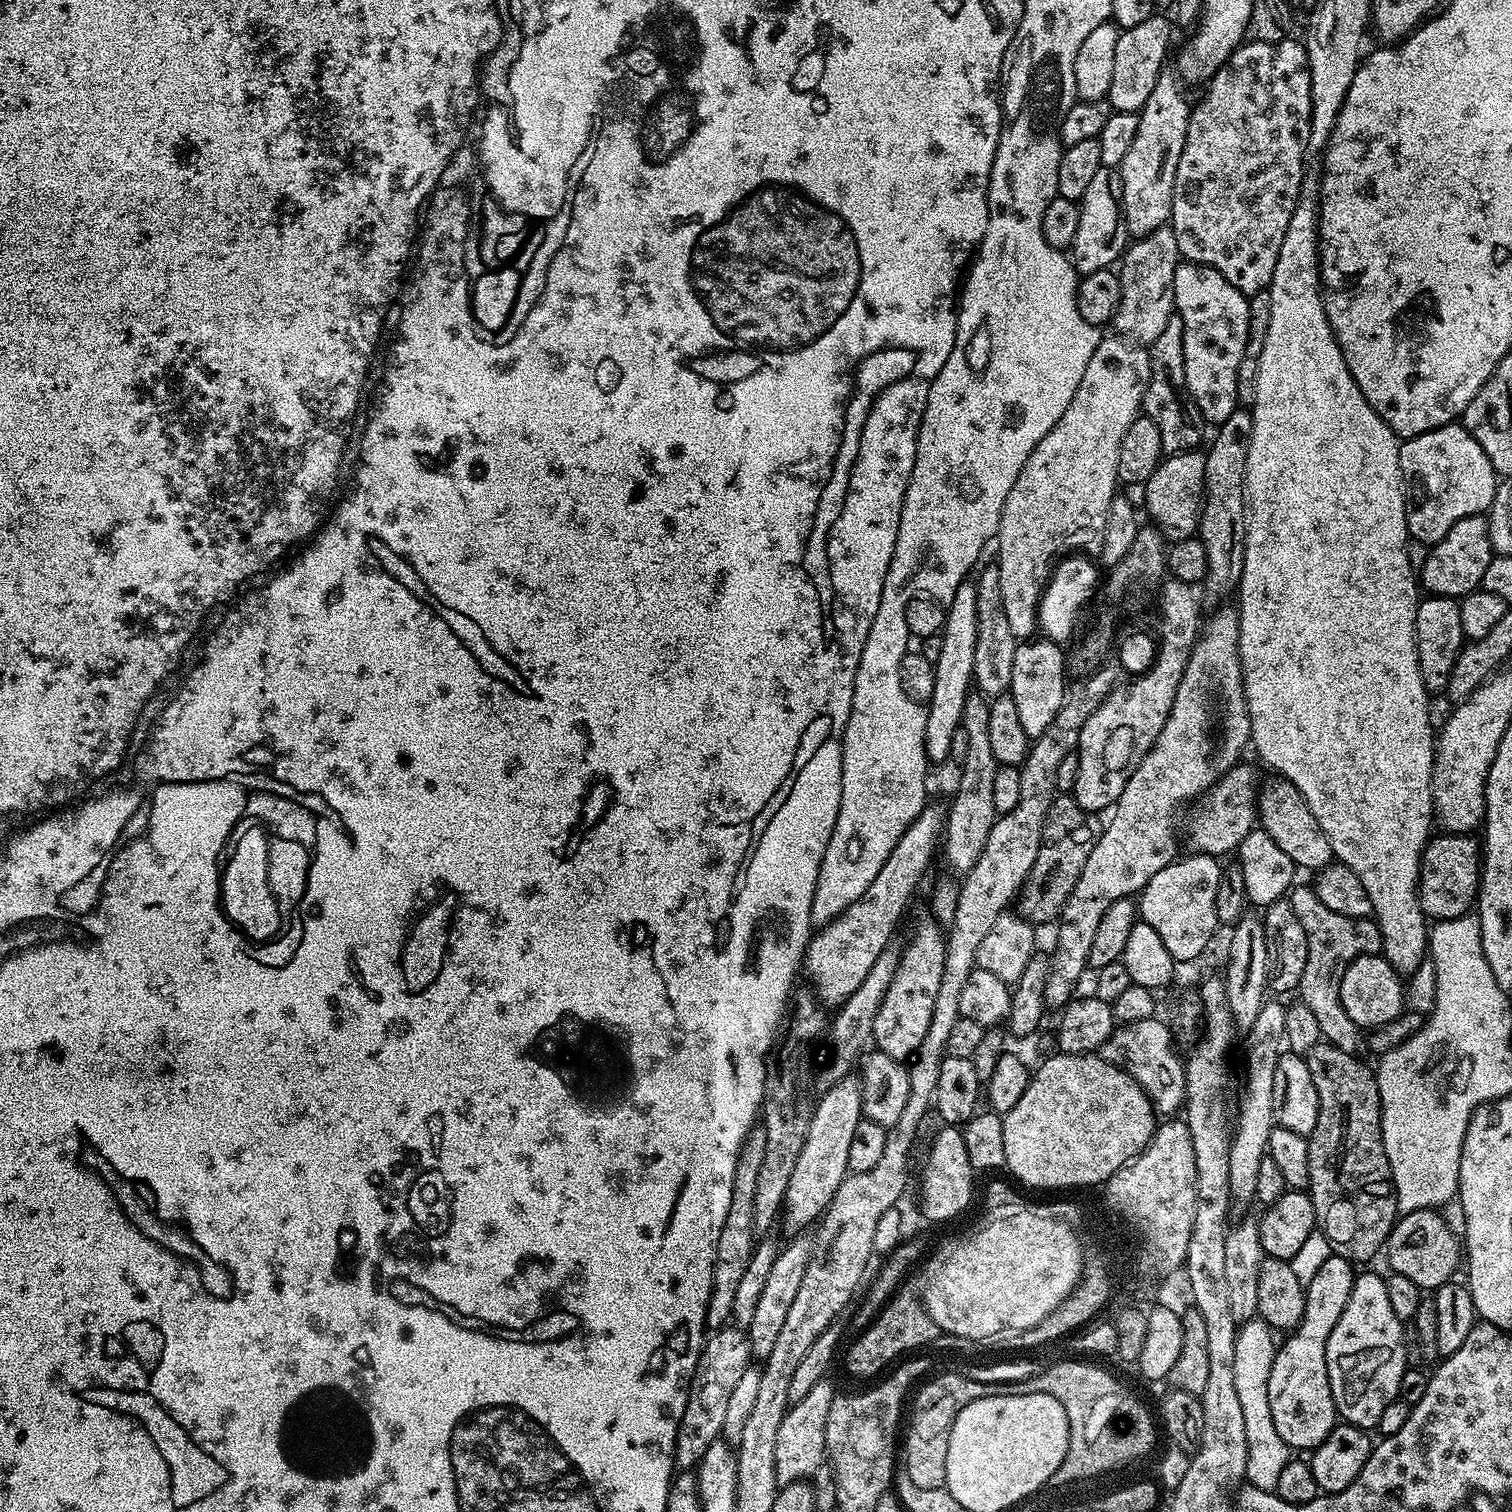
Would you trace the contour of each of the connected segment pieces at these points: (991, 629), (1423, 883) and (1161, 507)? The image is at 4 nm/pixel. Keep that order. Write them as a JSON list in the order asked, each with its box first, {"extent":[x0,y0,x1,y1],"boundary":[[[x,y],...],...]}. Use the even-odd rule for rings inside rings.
[{"extent":[974,562,1018,698],"boundary":[[[992,562],[979,569],[980,578],[975,581],[978,598],[978,642],[974,646],[974,688],[985,698],[1005,695],[1014,678],[1014,650],[1018,643],[1006,618],[1006,606],[1002,606],[1002,574],[999,563]]]},{"extent":[1420,834,1482,920],"boundary":[[[1472,834],[1433,835],[1420,859],[1420,908],[1425,917],[1437,920],[1453,920],[1469,915],[1468,908],[1477,903],[1480,891],[1482,844]]]},{"extent":[1142,450,1206,541],"boundary":[[[1193,450],[1190,452],[1174,452],[1168,455],[1165,455],[1163,459],[1160,461],[1160,464],[1154,470],[1152,474],[1150,474],[1150,478],[1143,483],[1144,486],[1144,502],[1142,505],[1143,511],[1146,513],[1148,511],[1149,521],[1155,522],[1160,531],[1164,533],[1165,537],[1169,541],[1174,540],[1185,540],[1186,538],[1190,538],[1191,536],[1196,536],[1198,532],[1198,525],[1200,522],[1200,510],[1204,507],[1204,479],[1206,478],[1206,455],[1203,451]]]}]

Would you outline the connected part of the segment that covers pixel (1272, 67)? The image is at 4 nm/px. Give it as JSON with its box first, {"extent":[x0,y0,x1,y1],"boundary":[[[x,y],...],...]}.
{"extent":[1170,38,1310,298],"boundary":[[[1285,38],[1280,40],[1277,44],[1270,42],[1258,42],[1257,40],[1251,42],[1241,43],[1239,48],[1235,48],[1229,60],[1221,66],[1216,72],[1212,73],[1210,79],[1207,81],[1206,87],[1208,89],[1204,92],[1204,97],[1200,101],[1195,101],[1194,107],[1188,113],[1188,129],[1186,130],[1186,146],[1182,146],[1182,158],[1178,158],[1178,174],[1174,178],[1174,194],[1172,195],[1172,219],[1170,227],[1174,238],[1178,238],[1178,250],[1181,257],[1185,261],[1194,264],[1205,264],[1214,270],[1218,270],[1218,274],[1222,274],[1222,278],[1226,278],[1226,282],[1230,282],[1230,286],[1234,286],[1244,296],[1251,298],[1256,292],[1263,292],[1271,284],[1274,278],[1274,266],[1278,266],[1278,250],[1282,250],[1282,238],[1286,238],[1286,226],[1290,226],[1290,214],[1294,214],[1294,206],[1298,202],[1298,194],[1300,193],[1300,183],[1304,177],[1304,169],[1306,161],[1304,156],[1308,152],[1308,139],[1310,138],[1310,70],[1308,69],[1308,52],[1305,50],[1303,43],[1298,39]]]}

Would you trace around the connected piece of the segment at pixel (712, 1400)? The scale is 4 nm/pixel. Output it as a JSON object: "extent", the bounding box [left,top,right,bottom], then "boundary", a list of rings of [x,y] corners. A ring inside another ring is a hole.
{"extent":[676,1326,753,1470],"boundary":[[[725,1326],[713,1331],[704,1341],[704,1348],[694,1370],[694,1378],[688,1387],[686,1414],[678,1426],[676,1439],[676,1468],[692,1470],[700,1463],[702,1454],[710,1442],[721,1439],[726,1422],[726,1409],[730,1402],[734,1385],[753,1363],[752,1347],[747,1335],[739,1327]],[[740,1331],[740,1332],[739,1332]]]}

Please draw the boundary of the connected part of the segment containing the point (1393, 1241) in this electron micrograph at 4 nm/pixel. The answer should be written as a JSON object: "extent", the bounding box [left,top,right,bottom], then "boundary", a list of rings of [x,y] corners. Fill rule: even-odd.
{"extent":[1386,1208,1462,1290],"boundary":[[[1423,1208],[1413,1212],[1405,1212],[1392,1225],[1392,1232],[1388,1236],[1386,1253],[1388,1252],[1389,1269],[1392,1272],[1402,1274],[1402,1278],[1410,1278],[1410,1282],[1417,1284],[1421,1290],[1435,1290],[1443,1284],[1449,1283],[1456,1272],[1456,1267],[1462,1264],[1462,1244],[1452,1233],[1452,1228],[1440,1217],[1441,1213],[1435,1208]]]}

